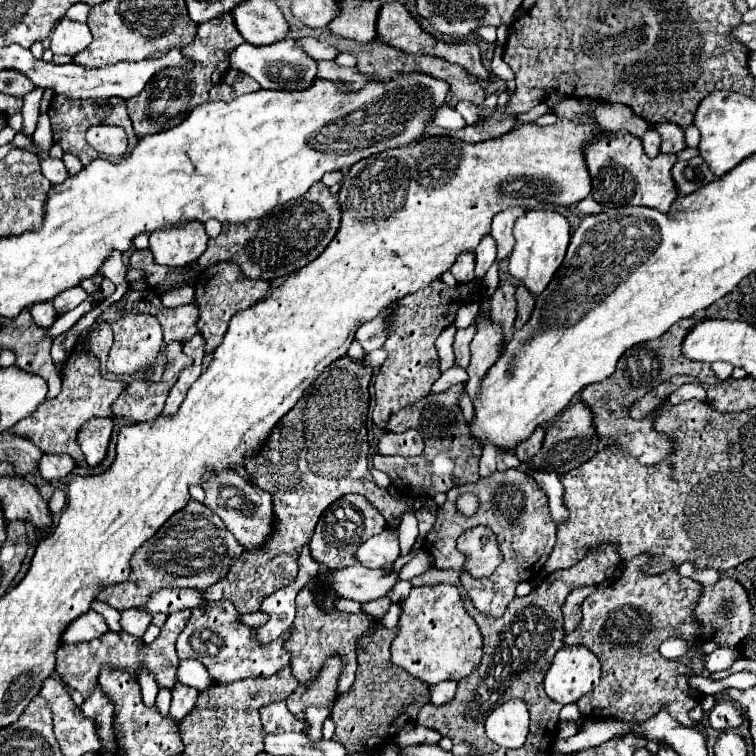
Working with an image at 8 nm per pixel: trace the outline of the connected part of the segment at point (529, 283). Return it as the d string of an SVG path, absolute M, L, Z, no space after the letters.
M526 211L526 215L518 217L518 223L514 223L514 239L516 247L510 255L508 273L518 279L532 295L538 295L542 289L546 289L552 275L564 261L570 243L570 225L558 211Z

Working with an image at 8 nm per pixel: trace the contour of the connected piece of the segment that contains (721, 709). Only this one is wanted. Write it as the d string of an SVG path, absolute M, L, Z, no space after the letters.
M718 701L714 709L708 713L708 723L714 729L736 729L742 723L742 713L728 701Z

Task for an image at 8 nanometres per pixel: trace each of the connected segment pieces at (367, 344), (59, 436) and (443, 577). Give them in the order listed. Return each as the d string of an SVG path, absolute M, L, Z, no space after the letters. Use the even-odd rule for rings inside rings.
M384 309L376 319L364 323L358 331L356 331L356 341L362 345L364 353L370 353L374 349L380 349L386 341L386 321L390 319L390 309Z
M74 351L62 369L62 391L58 397L44 401L32 415L10 427L12 433L30 439L44 453L68 453L76 463L84 461L84 455L76 443L76 433L92 417L112 417L110 405L126 389L122 381L102 379L98 371L99 360L90 353Z
M428 569L428 571L422 573L420 577L414 577L410 583L412 583L412 585L438 585L438 583L450 583L450 585L458 587L460 591L464 591L462 585L460 585L460 577L458 577L458 573L454 573L454 571Z

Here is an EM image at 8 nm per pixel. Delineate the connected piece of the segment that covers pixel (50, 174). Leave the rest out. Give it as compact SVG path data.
M48 157L48 159L42 161L42 173L48 177L48 181L50 181L52 185L64 183L64 181L70 177L70 173L66 171L62 159L52 159L52 157Z

